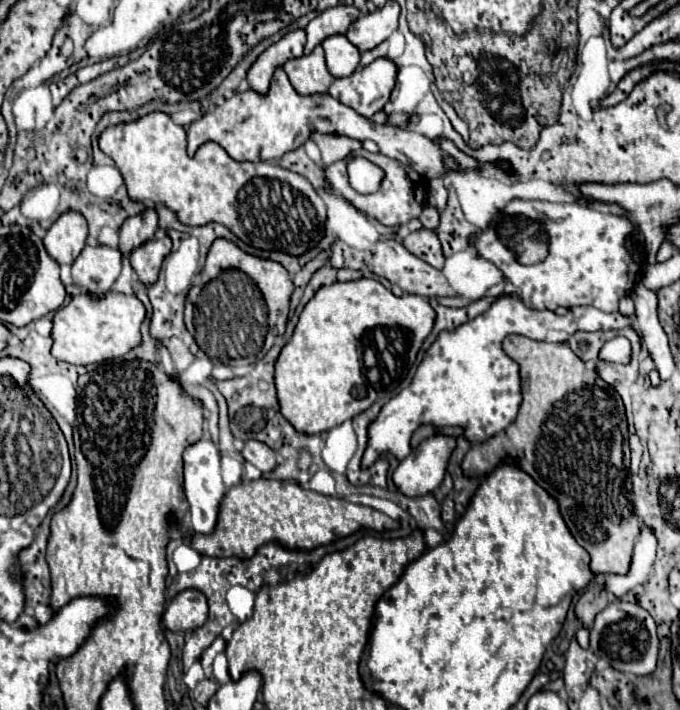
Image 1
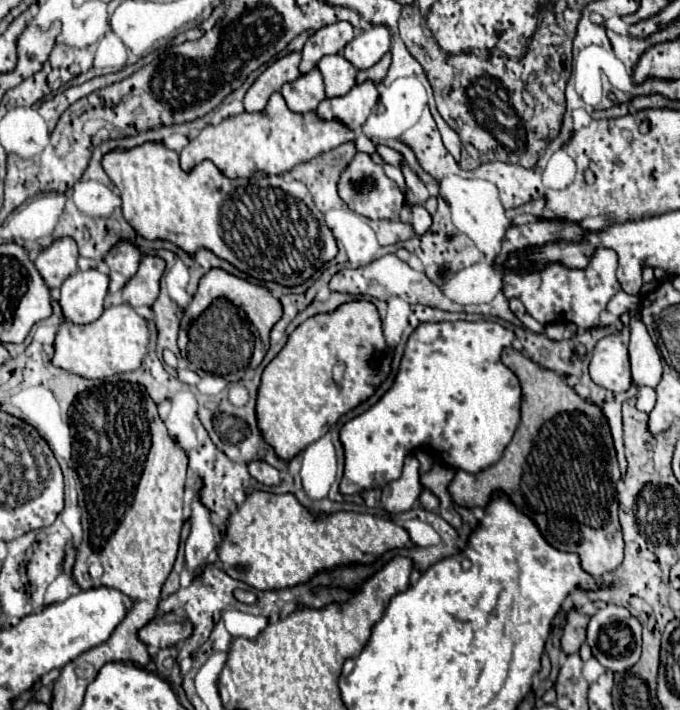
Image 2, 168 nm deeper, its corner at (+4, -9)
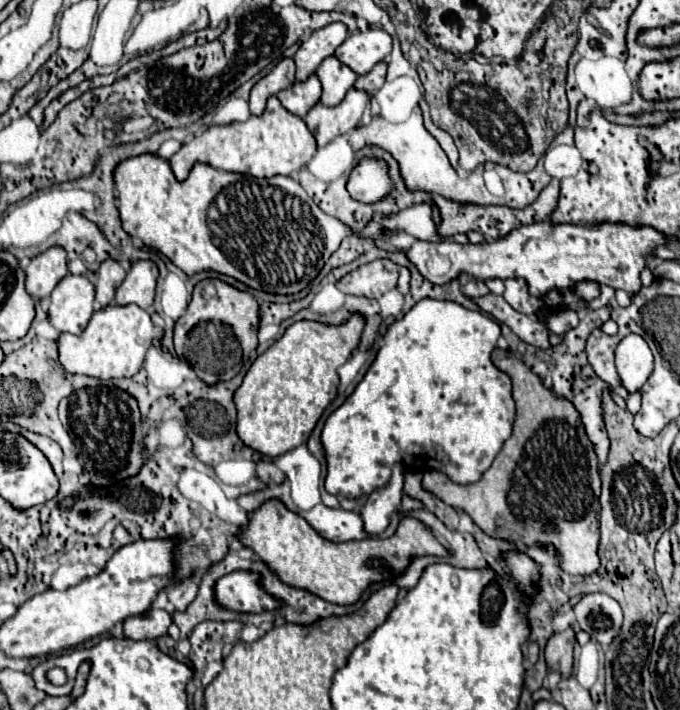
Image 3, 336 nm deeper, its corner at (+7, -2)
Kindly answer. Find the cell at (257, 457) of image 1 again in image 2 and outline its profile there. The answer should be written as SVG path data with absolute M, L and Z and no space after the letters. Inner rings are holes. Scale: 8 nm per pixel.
M251 461L249 473L251 473L251 477L255 477L259 483L265 483L265 485L279 485L281 483L279 471L265 461Z

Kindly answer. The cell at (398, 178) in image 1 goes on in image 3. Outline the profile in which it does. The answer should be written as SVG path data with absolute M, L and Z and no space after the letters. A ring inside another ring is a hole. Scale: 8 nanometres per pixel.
M362 158L350 172L346 188L354 200L364 204L384 200L392 192L388 164L380 158Z

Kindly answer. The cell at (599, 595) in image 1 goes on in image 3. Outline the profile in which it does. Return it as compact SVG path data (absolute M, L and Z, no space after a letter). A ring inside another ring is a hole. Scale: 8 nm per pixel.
M568 628L564 632L556 632L548 638L544 656L546 656L546 664L550 670L558 670L564 678L570 676L572 672L572 648L574 648L576 636L574 636L574 628Z

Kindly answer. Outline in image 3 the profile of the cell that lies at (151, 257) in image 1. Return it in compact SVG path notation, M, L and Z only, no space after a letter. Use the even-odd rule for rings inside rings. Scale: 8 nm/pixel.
M136 260L128 270L124 282L116 290L118 304L138 304L150 308L154 302L154 288L158 278L158 266L152 260Z

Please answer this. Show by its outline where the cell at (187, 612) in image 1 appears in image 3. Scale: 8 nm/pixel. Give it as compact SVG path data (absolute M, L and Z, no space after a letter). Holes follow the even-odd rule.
M146 610L124 620L124 634L132 640L156 640L168 634L172 616L166 610Z

